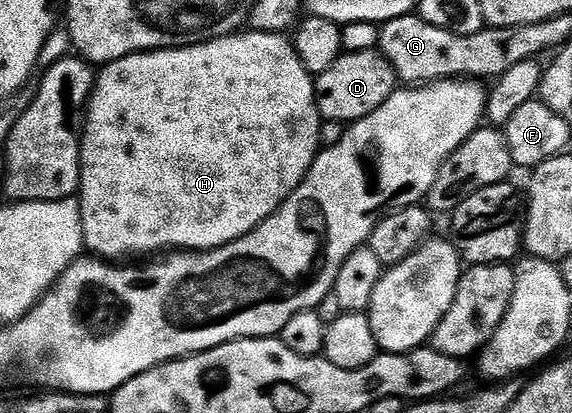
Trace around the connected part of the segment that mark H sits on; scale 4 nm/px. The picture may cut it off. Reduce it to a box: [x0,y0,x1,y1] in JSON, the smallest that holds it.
[77,32,321,260]

